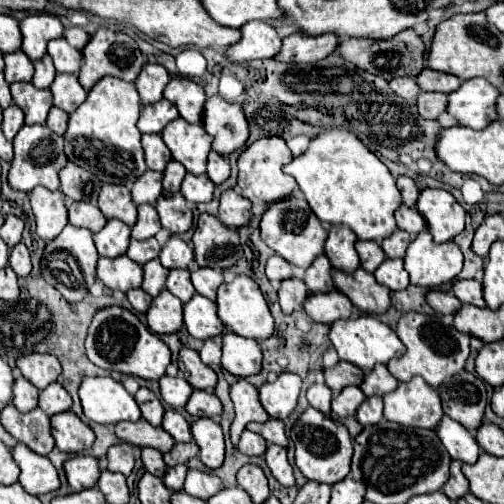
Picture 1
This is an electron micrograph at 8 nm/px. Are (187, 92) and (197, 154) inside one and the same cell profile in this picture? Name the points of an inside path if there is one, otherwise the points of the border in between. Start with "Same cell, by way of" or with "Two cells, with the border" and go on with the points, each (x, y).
Two cells, with the border (180, 117), (184, 118), (186, 121), (188, 121), (188, 123), (201, 124)

